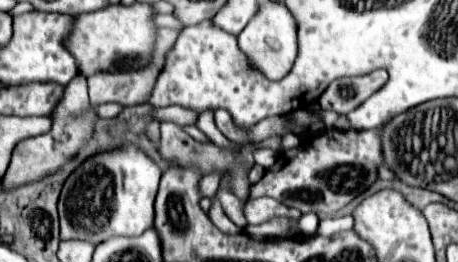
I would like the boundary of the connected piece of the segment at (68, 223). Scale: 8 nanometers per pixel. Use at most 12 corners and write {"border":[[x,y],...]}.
{"border":[[134,144],[64,182],[60,240],[154,224],[160,168]]}

